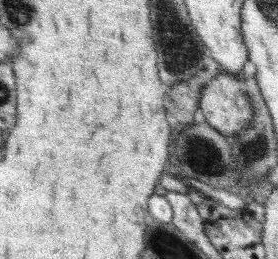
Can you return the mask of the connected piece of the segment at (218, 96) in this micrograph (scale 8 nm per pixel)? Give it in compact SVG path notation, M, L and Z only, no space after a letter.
M222 71L201 89L199 110L207 124L226 136L230 145L253 119L253 105L245 92L242 77Z

